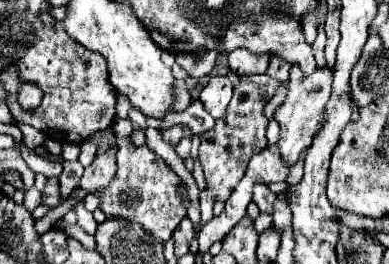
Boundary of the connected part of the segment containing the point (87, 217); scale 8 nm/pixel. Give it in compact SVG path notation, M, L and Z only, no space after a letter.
M77 201L77 205L73 207L73 211L77 213L77 223L79 223L89 235L93 235L93 233L95 233L95 227L97 227L97 221L93 219L93 213L85 209L85 203L83 203L83 201Z

